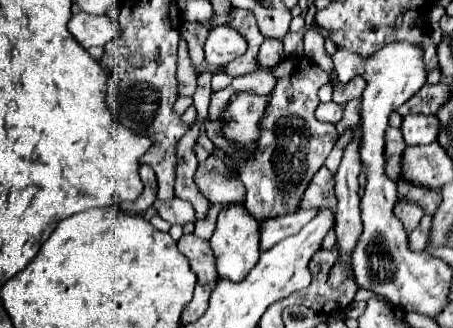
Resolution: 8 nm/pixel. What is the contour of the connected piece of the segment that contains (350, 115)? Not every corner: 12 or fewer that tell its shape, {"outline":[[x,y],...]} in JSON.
{"outline":[[361,98],[345,104],[345,114],[337,122],[337,132],[343,134],[347,126],[355,126],[359,120]]}

